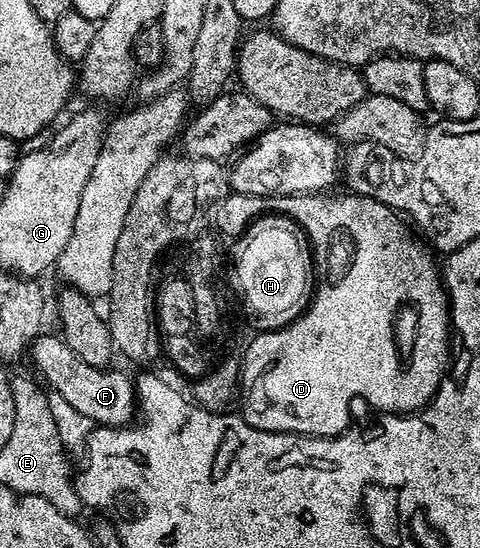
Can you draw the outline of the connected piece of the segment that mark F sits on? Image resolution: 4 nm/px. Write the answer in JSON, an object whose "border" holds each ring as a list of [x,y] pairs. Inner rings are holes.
{"border":[[[41,335],[30,346],[30,358],[38,372],[44,376],[43,384],[51,391],[58,392],[82,415],[86,415],[100,427],[123,427],[138,413],[138,398],[133,378],[119,373],[116,367],[95,369],[90,363],[82,363],[70,351],[63,336]]]}

